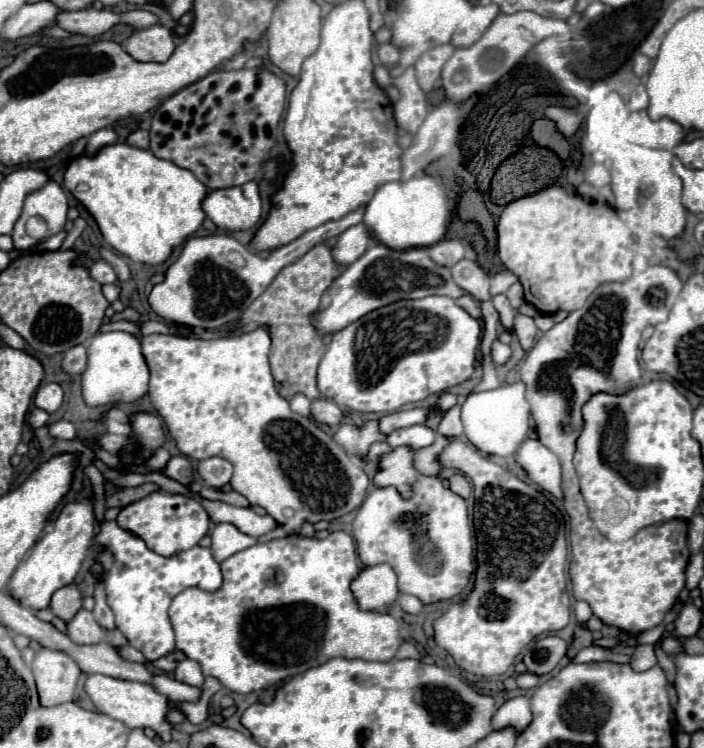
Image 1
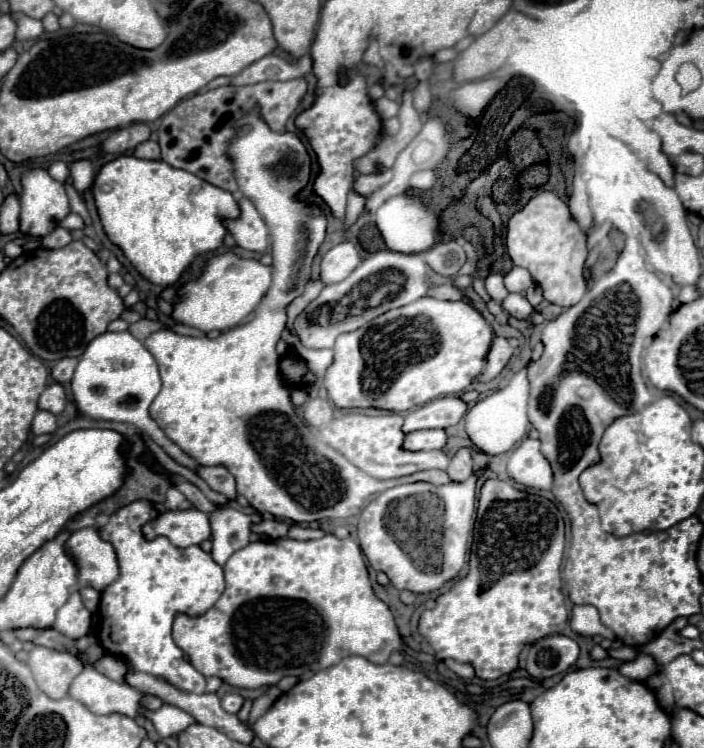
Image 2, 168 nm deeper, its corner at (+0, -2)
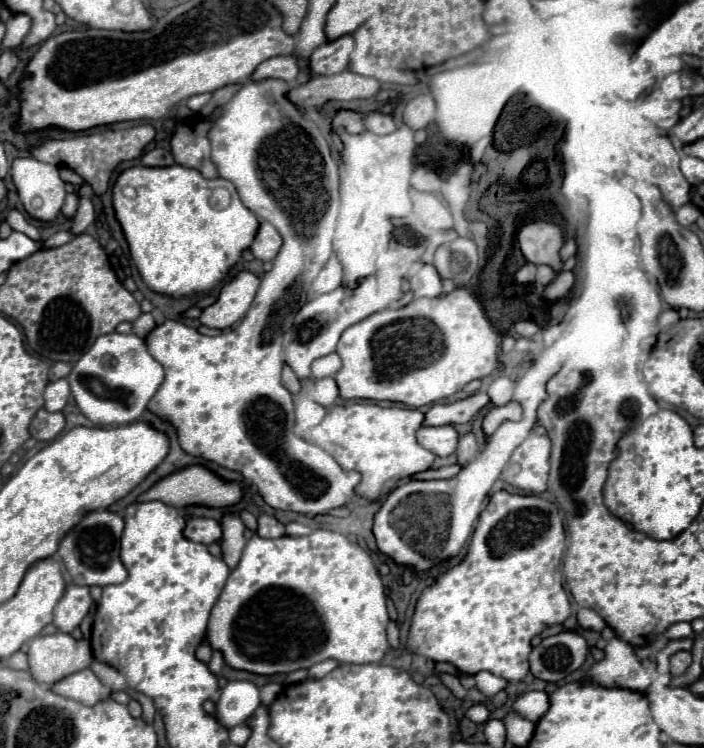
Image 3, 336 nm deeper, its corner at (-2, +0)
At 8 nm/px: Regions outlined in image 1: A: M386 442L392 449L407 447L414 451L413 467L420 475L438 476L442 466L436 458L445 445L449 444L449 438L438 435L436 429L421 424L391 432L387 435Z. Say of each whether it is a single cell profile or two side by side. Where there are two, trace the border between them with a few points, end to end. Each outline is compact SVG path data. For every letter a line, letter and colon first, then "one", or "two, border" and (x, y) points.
A: two, border (438, 435), (429, 445), (414, 451)

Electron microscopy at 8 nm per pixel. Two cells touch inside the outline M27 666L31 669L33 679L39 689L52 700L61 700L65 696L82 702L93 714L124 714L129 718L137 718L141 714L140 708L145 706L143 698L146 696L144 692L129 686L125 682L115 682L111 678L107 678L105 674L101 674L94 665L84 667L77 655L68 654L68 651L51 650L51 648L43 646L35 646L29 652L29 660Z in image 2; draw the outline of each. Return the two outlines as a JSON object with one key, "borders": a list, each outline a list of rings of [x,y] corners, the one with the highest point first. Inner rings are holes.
{"borders":[[[[35,646],[29,652],[27,666],[39,689],[52,700],[69,696],[71,683],[84,669],[84,663],[81,663],[77,655],[43,646]]],[[[91,665],[84,667],[74,678],[69,696],[82,702],[93,714],[124,714],[135,719],[141,714],[139,709],[145,706],[143,698],[146,694],[125,682],[107,678]]]]}

